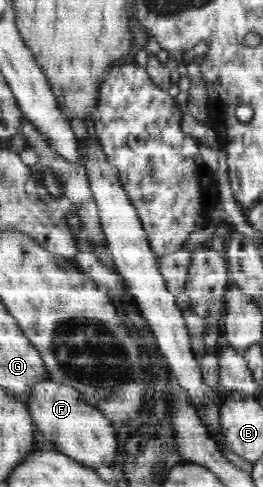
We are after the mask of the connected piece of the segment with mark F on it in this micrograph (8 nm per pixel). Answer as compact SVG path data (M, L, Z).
M47 379L34 387L31 400L25 403L34 419L39 437L49 443L52 450L57 450L92 469L93 466L111 464L115 460L117 440L111 422L99 410L91 408L73 388Z

